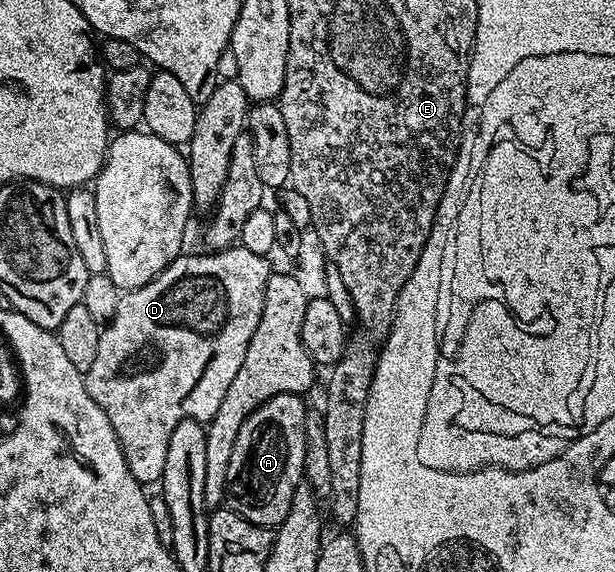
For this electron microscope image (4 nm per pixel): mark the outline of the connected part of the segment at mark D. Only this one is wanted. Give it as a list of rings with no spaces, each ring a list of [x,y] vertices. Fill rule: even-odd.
[[[235,244],[229,250],[201,253],[183,253],[173,262],[169,262],[148,284],[123,293],[120,304],[116,308],[116,316],[110,322],[105,323],[100,336],[100,348],[96,351],[96,361],[92,363],[92,368],[88,368],[84,376],[86,396],[102,409],[104,416],[108,416],[110,428],[116,432],[118,437],[118,447],[124,452],[126,471],[132,472],[135,482],[161,483],[164,460],[168,460],[168,440],[172,440],[172,431],[176,429],[176,424],[180,424],[185,418],[209,424],[212,416],[216,416],[216,408],[220,408],[220,400],[224,400],[224,392],[228,392],[228,384],[232,384],[236,372],[240,372],[240,364],[244,364],[244,352],[248,352],[248,340],[252,340],[252,332],[256,332],[256,324],[260,324],[260,316],[264,308],[264,288],[272,273],[269,262],[271,259],[265,254],[248,252],[248,248],[244,248],[241,244]]]

